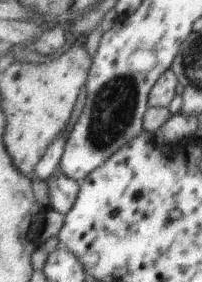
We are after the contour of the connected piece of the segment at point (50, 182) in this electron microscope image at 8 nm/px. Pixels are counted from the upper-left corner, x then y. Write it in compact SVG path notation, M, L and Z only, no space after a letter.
M60 168L46 181L49 204L52 209L66 215L75 207L81 188L80 182L68 177Z

